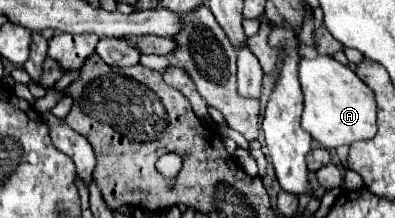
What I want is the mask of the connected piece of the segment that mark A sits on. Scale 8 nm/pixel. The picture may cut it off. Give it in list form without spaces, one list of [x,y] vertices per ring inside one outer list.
[[[317,56],[311,60],[303,58],[299,64],[299,78],[305,94],[301,126],[323,148],[333,150],[345,144],[349,146],[359,140],[371,140],[377,134],[377,106],[373,90],[349,66],[339,64],[331,56]]]

